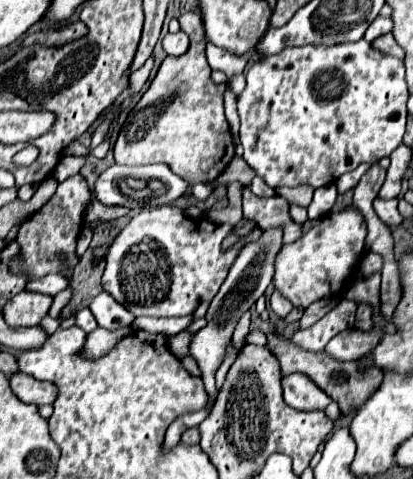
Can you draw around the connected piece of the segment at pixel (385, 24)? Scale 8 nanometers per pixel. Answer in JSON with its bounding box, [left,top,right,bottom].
[365,17,393,43]

